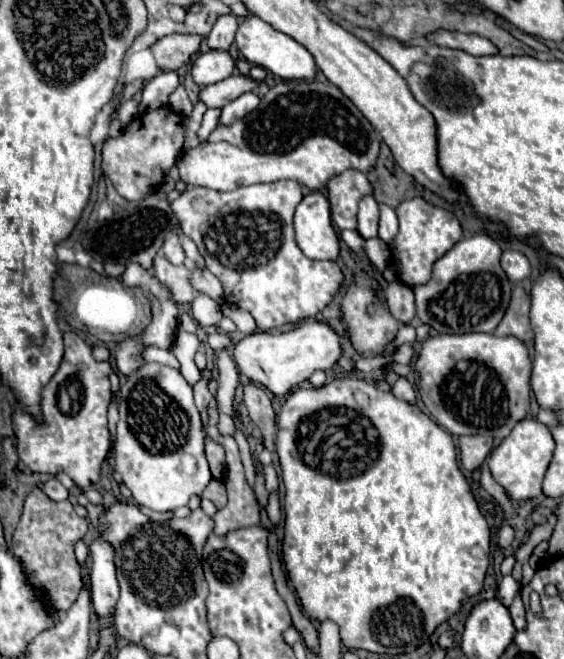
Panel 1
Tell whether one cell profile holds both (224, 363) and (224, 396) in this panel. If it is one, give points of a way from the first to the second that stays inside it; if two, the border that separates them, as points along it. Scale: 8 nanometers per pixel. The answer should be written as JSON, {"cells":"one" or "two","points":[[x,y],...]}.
{"cells":"one","points":[[227,380]]}

